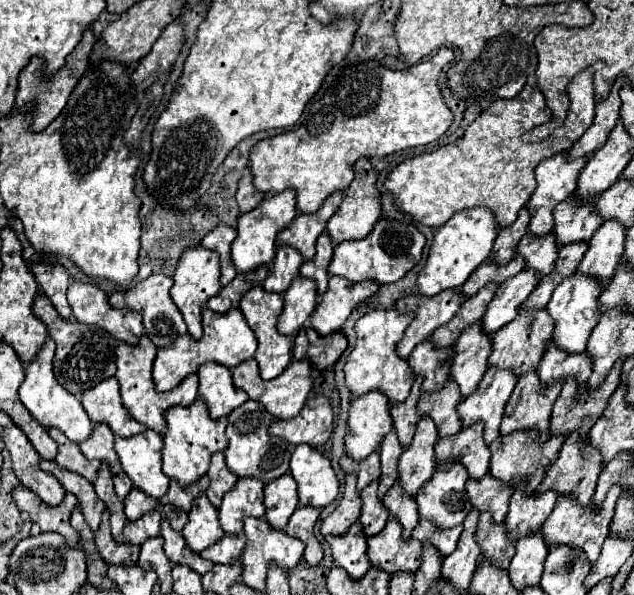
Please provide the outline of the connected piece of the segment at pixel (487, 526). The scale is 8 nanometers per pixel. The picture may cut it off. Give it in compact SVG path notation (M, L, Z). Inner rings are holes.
M485 511L479 517L479 529L477 529L477 543L481 547L481 555L485 559L491 559L497 567L507 569L511 563L511 557L515 555L515 545L507 537L505 523L493 523L491 513Z

